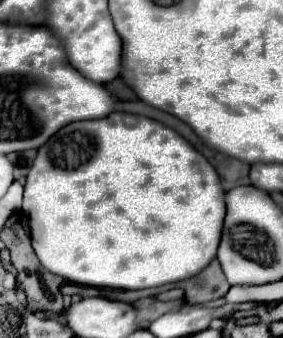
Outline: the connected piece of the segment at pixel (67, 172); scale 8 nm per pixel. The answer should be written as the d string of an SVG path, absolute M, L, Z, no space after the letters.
M112 112L110 116L100 118L100 120L72 122L68 126L64 126L38 150L38 156L26 176L22 212L28 216L32 248L36 252L40 264L46 270L50 270L52 274L58 274L70 282L86 284L86 286L142 290L142 288L152 288L152 286L162 286L162 284L192 278L202 268L206 268L210 264L210 260L216 256L216 250L220 244L226 206L224 206L224 190L222 190L216 170L178 132L174 132L172 128L166 128L164 124L150 120L150 118L132 116L132 114L124 114L124 112Z

